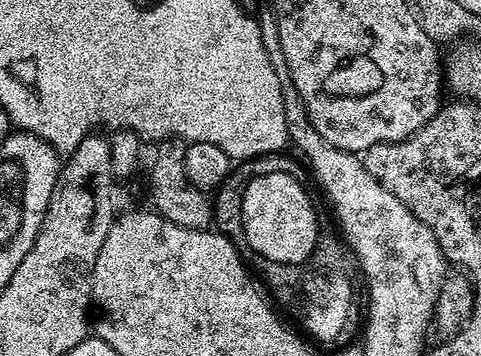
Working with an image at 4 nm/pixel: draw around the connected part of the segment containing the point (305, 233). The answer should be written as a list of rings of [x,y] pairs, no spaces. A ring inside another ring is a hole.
[[[260,172],[257,179],[245,187],[245,199],[241,199],[241,219],[245,227],[245,239],[249,239],[251,253],[264,261],[280,261],[285,264],[299,264],[310,258],[321,236],[319,217],[311,206],[311,197],[303,190],[304,182],[291,177],[290,172]]]

